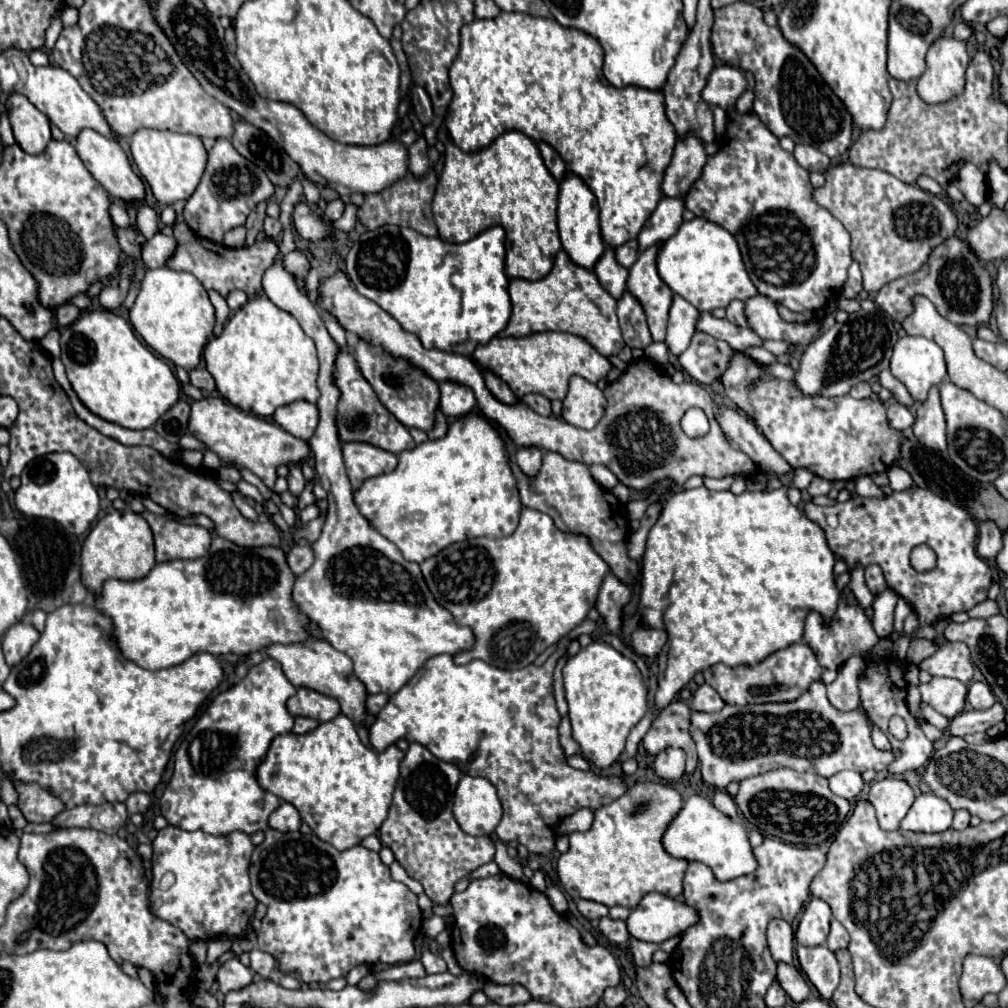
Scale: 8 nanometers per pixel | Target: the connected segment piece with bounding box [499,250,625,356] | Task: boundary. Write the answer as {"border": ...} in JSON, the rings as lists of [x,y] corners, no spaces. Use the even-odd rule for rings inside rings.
{"border":[[[561,250],[555,258],[553,270],[535,282],[529,280],[511,280],[509,284],[509,296],[511,296],[511,318],[499,336],[529,336],[535,332],[571,332],[577,336],[587,338],[603,356],[617,356],[621,348],[625,346],[621,338],[621,328],[617,322],[617,300],[611,298],[601,284],[597,282],[597,276],[591,270],[583,270],[575,266],[569,256]]]}

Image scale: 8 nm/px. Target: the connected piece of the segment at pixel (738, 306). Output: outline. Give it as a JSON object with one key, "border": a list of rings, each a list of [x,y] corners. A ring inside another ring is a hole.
{"border":[[[733,300],[729,306],[727,306],[727,320],[741,326],[741,328],[747,328],[747,318],[743,314],[743,302],[741,300]]]}

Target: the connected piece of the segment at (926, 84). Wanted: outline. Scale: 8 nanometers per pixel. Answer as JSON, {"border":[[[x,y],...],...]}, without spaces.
{"border":[[[939,36],[927,52],[927,68],[917,80],[919,96],[929,104],[939,104],[959,94],[965,84],[969,48],[965,40]]]}

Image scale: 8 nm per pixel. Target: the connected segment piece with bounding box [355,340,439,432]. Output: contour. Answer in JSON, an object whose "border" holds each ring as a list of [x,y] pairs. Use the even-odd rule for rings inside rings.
{"border":[[[359,340],[355,344],[355,360],[359,364],[361,374],[365,376],[365,380],[371,384],[371,388],[377,392],[379,400],[383,402],[383,406],[407,428],[415,426],[421,430],[431,430],[435,424],[435,410],[439,406],[439,386],[435,380],[431,380],[429,376],[425,376],[419,368],[409,366],[409,362],[401,360],[401,358],[393,358],[387,352],[383,352],[381,348]]]}

